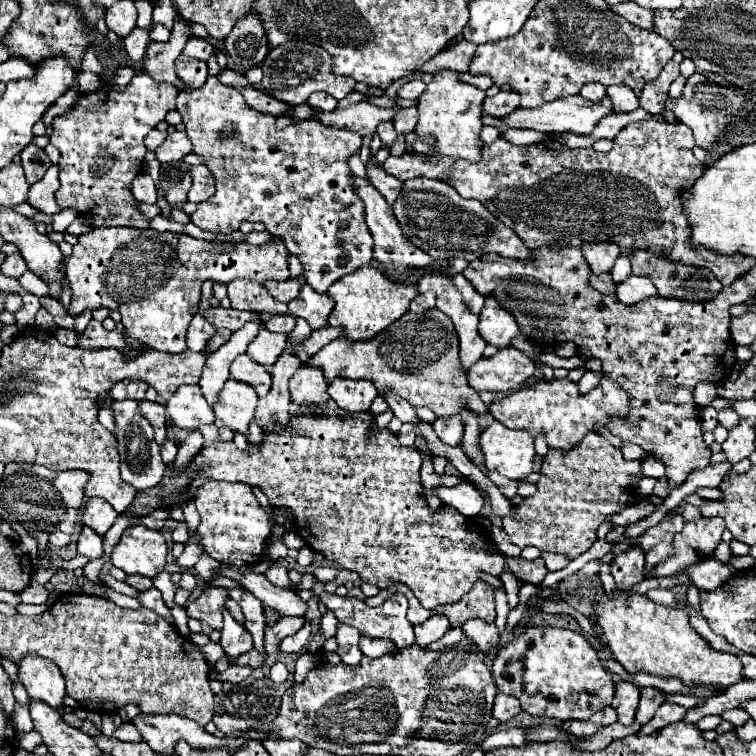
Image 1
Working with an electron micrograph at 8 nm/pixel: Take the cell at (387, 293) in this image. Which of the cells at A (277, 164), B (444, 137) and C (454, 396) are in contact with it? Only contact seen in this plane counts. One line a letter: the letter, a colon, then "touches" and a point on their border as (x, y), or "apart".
A: touches (348, 274)
B: apart
C: touches (377, 333)

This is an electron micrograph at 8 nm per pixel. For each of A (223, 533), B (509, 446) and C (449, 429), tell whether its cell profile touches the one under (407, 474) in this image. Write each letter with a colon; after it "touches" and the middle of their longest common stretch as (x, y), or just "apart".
A: touches (220, 480)
B: apart
C: apart

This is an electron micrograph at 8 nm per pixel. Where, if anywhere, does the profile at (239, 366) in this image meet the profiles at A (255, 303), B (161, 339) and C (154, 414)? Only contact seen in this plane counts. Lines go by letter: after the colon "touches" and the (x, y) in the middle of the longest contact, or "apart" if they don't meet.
A: apart
B: apart
C: apart

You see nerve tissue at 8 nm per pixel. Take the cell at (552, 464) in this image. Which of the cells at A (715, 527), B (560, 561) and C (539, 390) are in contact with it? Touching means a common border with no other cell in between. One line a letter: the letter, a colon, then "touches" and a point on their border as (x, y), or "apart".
A: apart
B: touches (557, 553)
C: touches (574, 444)

